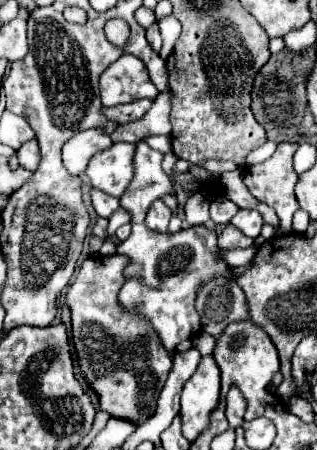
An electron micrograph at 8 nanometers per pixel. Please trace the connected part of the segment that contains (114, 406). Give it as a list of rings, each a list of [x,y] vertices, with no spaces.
[[[117,256],[87,258],[67,292],[67,304],[71,308],[73,340],[81,370],[91,388],[99,394],[99,408],[111,416],[123,416],[141,424],[155,412],[157,396],[173,362],[151,324],[127,316],[117,304],[125,264],[127,260]]]

